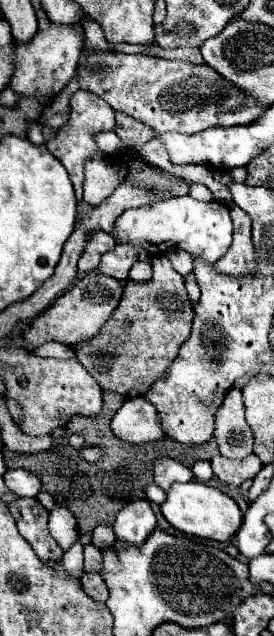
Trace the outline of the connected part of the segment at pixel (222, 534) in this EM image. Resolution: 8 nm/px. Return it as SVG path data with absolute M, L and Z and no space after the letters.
M199 481L173 483L171 489L167 491L165 503L161 505L161 513L169 521L169 525L175 527L177 531L215 541L229 541L243 523L243 515L229 495L221 493L215 487L207 487Z

